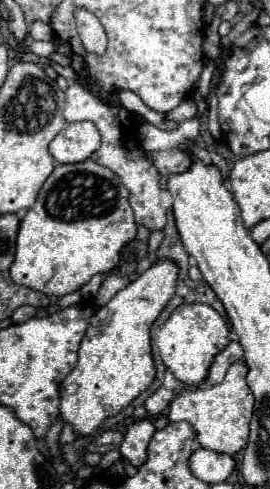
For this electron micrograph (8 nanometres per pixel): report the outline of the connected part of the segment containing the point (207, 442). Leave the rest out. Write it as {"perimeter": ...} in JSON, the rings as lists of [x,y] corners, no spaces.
{"perimeter":[[[235,362],[227,370],[227,376],[221,384],[207,390],[193,388],[181,392],[169,406],[167,412],[169,422],[181,422],[181,420],[189,422],[191,428],[195,430],[197,442],[207,450],[223,452],[229,456],[243,450],[247,446],[249,422],[253,416],[253,394],[245,382],[245,376],[247,376],[247,366],[243,362]]]}

